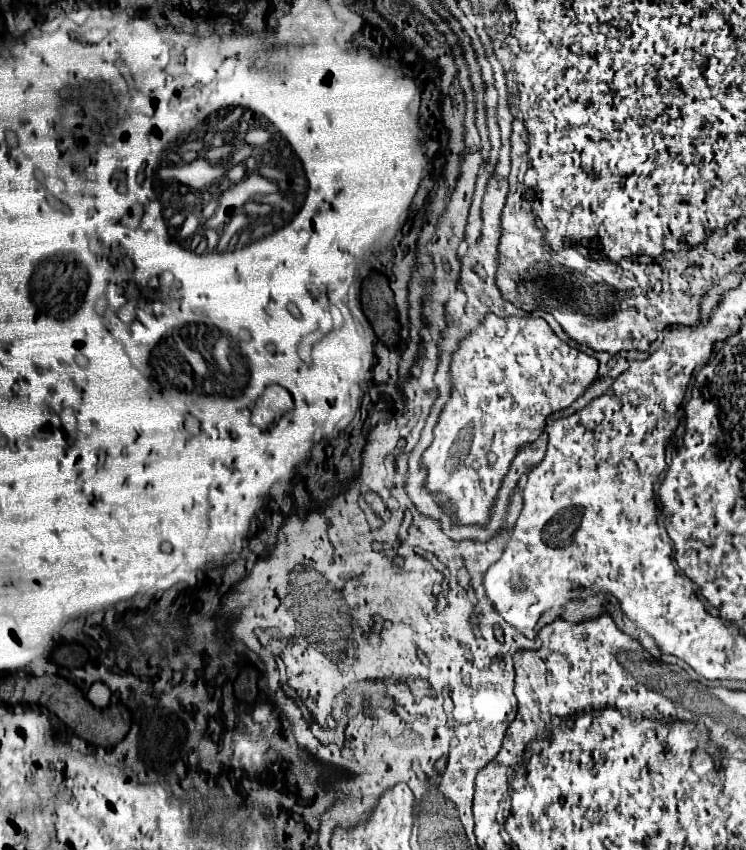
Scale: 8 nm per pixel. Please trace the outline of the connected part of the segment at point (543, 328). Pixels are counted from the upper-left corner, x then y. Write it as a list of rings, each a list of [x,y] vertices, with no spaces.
[[[486,314],[484,322],[480,326],[476,326],[472,332],[468,332],[460,342],[458,342],[458,352],[452,354],[452,362],[450,362],[450,384],[452,384],[452,392],[450,392],[450,400],[444,404],[442,414],[438,418],[438,424],[434,428],[434,440],[428,446],[428,450],[422,454],[422,466],[426,468],[426,490],[430,494],[436,496],[436,500],[440,504],[450,504],[450,512],[452,512],[452,522],[454,524],[464,524],[464,526],[486,526],[490,522],[490,514],[494,508],[494,502],[498,498],[498,490],[502,486],[504,476],[510,470],[510,464],[514,460],[514,456],[518,454],[518,450],[522,450],[528,444],[534,444],[540,434],[542,434],[542,426],[546,422],[546,418],[552,412],[560,412],[564,408],[568,408],[572,402],[576,402],[586,390],[588,386],[598,378],[598,360],[594,356],[588,356],[582,350],[576,350],[572,346],[568,346],[566,342],[562,342],[552,328],[548,326],[546,320],[542,318],[520,318],[520,316],[510,316],[510,318],[500,318],[496,314]]]

